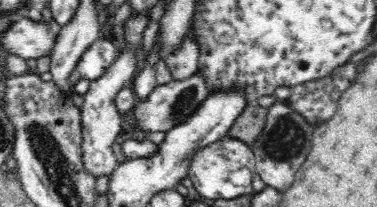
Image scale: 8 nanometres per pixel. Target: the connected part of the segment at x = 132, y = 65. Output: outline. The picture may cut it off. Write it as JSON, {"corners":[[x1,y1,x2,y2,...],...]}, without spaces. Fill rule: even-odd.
{"corners":[[132,16,126,21,127,28,127,42,124,42,125,37,121,37,119,45,122,52,119,60,104,72,104,74,91,81,90,88,83,94,83,103,79,107,79,115,81,116,81,133,83,134,83,141,81,142,81,157,83,158,83,167,88,174,93,178,104,178,104,176,111,176,112,172,116,170,119,165,116,159,116,154,112,149,115,141,123,137,125,130,125,118,118,114,115,107,114,97,119,90,132,84,134,78,134,69,137,67,137,62,134,52,130,49,128,42,136,45,142,45,142,32,148,22,149,16]]}

